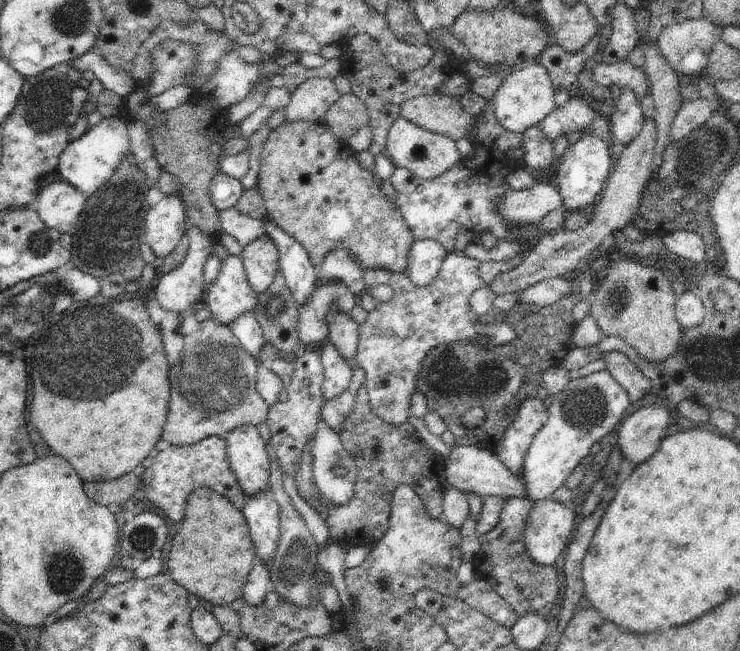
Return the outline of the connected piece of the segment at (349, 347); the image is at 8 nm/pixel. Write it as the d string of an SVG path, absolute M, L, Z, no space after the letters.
M335 309L328 313L326 317L329 326L329 340L338 350L339 355L352 368L355 368L355 356L358 352L359 324L356 323L349 314L340 313Z

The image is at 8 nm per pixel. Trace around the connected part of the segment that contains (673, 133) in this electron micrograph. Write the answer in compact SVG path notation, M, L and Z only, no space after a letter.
M696 99L682 103L680 110L671 122L669 137L672 143L677 143L687 137L694 129L700 128L714 113L714 106L706 99Z

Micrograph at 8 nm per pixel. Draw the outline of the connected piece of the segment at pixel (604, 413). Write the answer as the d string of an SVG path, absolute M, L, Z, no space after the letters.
M607 368L571 380L560 394L554 396L548 409L548 420L536 433L525 454L523 480L527 497L533 503L548 499L557 488L564 485L582 459L593 454L600 440L622 422L628 406L628 393L614 380Z

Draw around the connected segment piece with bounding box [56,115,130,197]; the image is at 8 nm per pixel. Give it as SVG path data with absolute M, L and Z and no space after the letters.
M120 116L102 118L98 125L87 130L80 138L70 141L59 156L56 172L61 180L68 181L89 197L113 175L119 162L129 150L129 134L125 118Z

